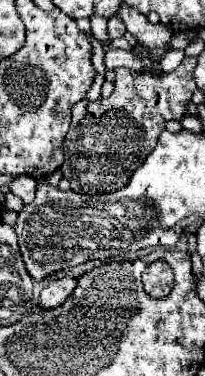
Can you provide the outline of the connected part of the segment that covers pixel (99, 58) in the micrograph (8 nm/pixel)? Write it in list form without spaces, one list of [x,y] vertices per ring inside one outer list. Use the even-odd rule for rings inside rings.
[[[87,32],[87,38],[89,38],[89,42],[93,44],[93,66],[97,68],[99,74],[105,74],[105,64],[103,64],[105,50],[103,50],[103,46],[101,46],[93,36],[91,36],[91,32]]]

